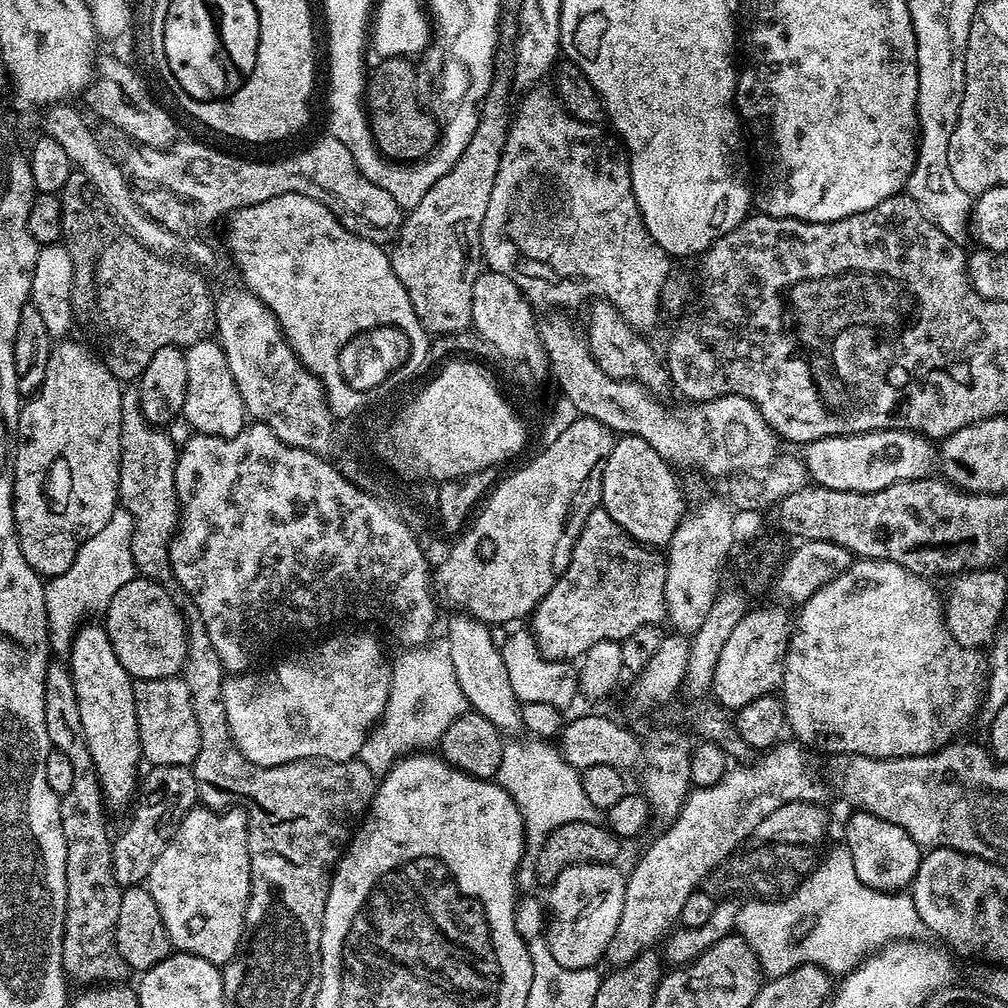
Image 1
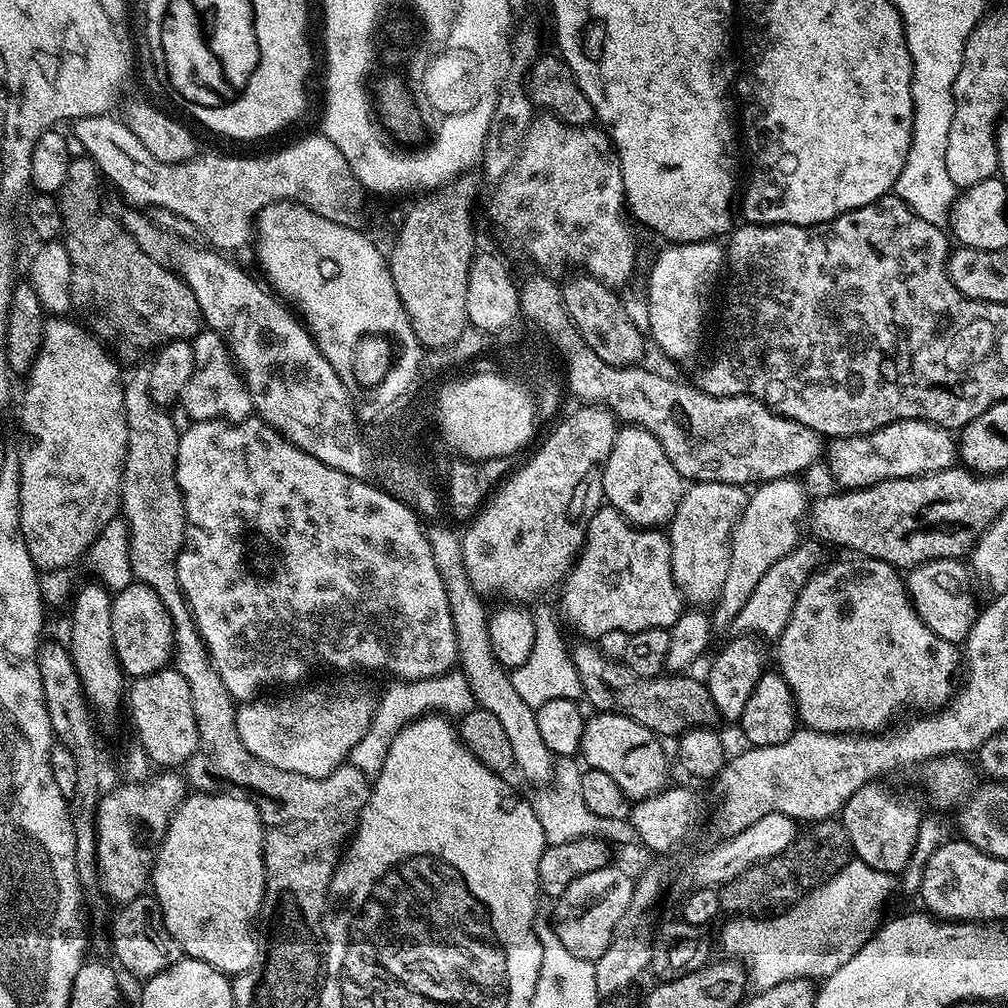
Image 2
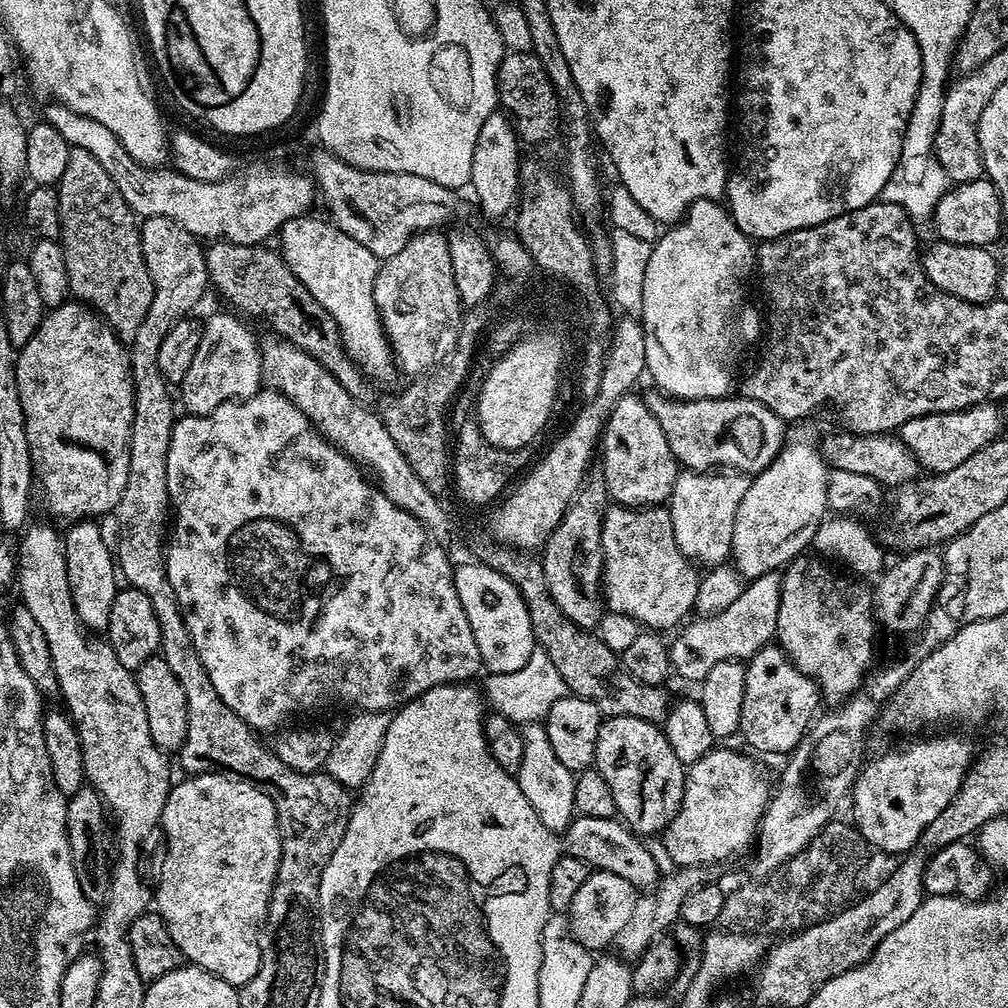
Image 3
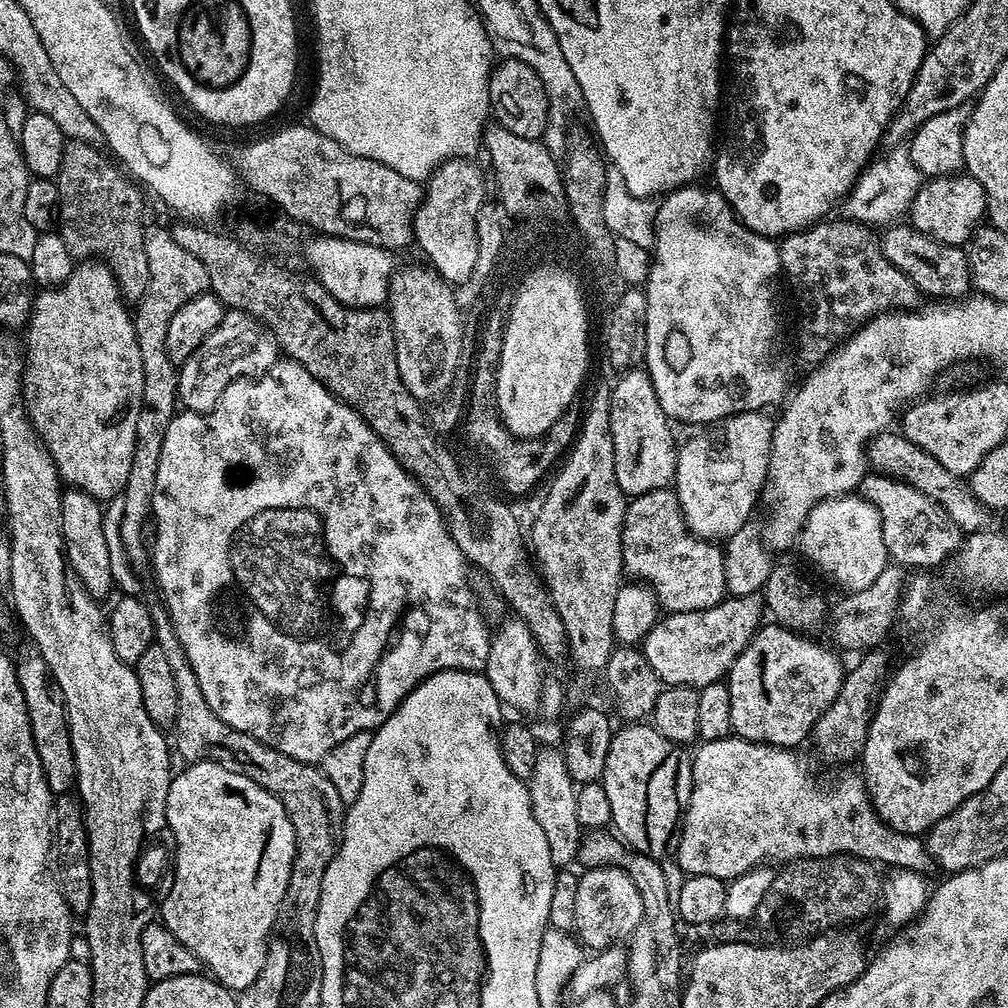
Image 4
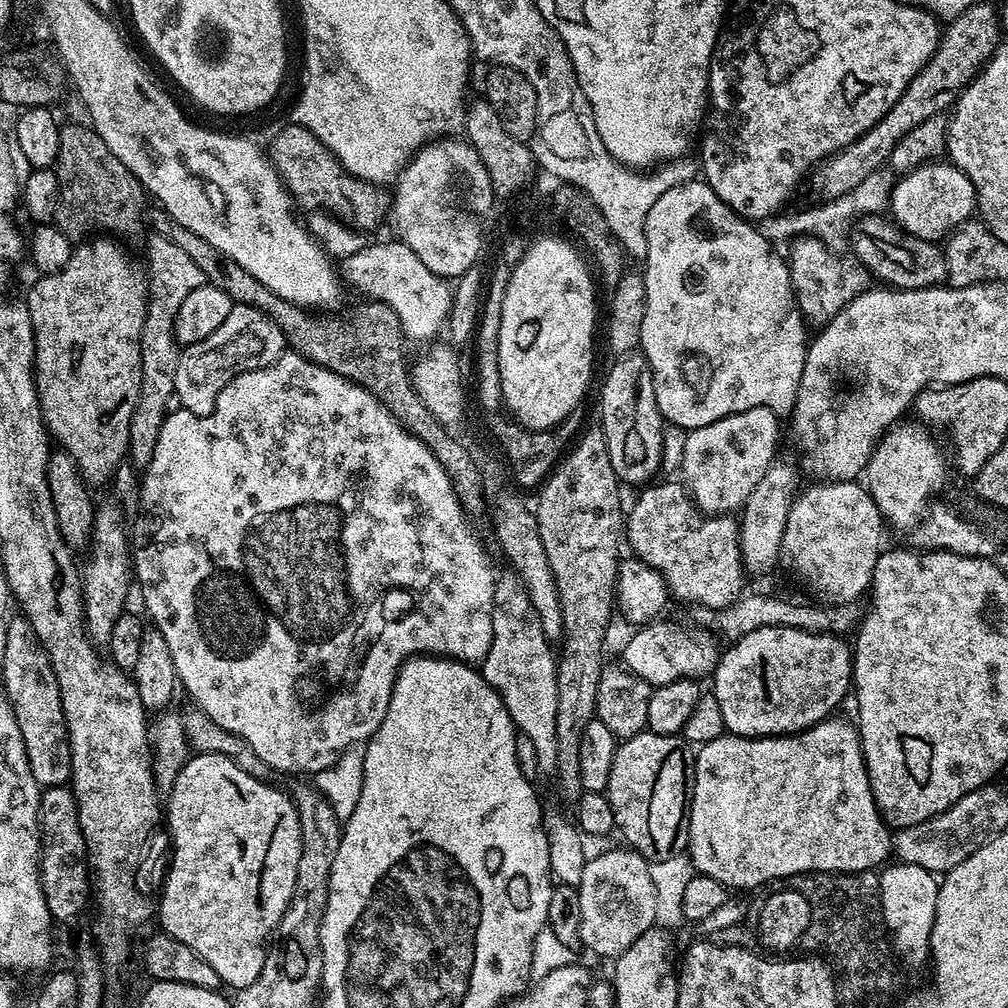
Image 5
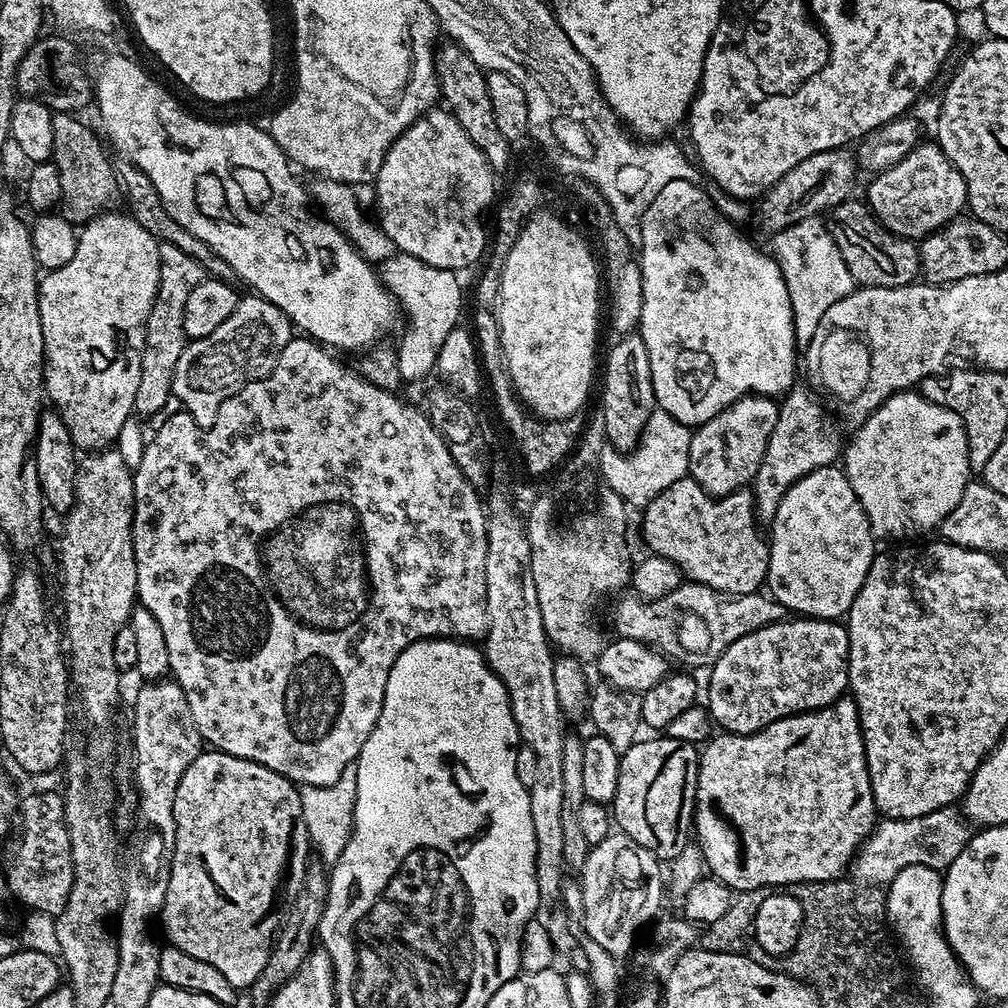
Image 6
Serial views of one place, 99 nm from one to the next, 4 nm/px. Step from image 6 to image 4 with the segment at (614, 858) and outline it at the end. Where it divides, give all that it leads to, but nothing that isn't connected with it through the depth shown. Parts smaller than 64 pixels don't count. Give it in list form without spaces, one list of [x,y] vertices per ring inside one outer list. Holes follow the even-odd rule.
[[[590,868],[580,876],[574,932],[585,949],[608,948],[631,937],[642,918],[642,898],[639,897],[638,887],[622,869]]]

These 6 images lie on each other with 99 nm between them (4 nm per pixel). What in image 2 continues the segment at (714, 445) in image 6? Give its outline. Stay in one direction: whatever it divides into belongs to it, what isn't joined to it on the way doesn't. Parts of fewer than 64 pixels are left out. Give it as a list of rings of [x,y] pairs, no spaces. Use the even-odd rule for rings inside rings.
[[[697,481],[685,489],[678,510],[669,523],[668,533],[671,573],[689,605],[706,608],[719,599],[732,565],[732,531],[740,511],[747,504],[747,497],[747,491],[735,484]]]

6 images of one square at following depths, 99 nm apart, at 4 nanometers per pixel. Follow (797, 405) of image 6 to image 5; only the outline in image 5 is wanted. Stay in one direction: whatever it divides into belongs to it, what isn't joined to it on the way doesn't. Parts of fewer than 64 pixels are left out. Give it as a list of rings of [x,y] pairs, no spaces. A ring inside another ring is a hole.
[[[781,458],[774,459],[738,512],[740,563],[749,577],[764,576],[772,567],[777,567],[786,518],[792,509],[792,501],[798,492],[796,483],[801,476],[797,465],[793,461],[792,464]]]

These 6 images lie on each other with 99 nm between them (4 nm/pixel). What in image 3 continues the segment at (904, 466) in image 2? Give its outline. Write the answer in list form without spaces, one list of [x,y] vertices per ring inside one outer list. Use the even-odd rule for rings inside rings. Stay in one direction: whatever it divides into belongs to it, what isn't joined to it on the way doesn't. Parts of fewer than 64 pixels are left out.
[[[995,403],[975,404],[962,412],[931,412],[929,416],[915,416],[898,429],[900,441],[914,454],[921,469],[932,474],[954,470],[966,458],[973,456],[1000,432],[1000,412]]]

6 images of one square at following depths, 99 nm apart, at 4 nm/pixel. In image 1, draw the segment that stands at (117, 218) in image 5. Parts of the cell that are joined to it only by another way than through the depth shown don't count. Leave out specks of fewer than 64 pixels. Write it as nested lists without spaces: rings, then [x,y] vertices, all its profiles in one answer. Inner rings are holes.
[[[79,170],[73,171],[58,195],[62,202],[62,243],[70,254],[70,262],[74,262],[72,314],[78,328],[89,336],[87,339],[116,380],[139,381],[144,367],[158,350],[162,350],[162,346],[187,350],[194,342],[207,340],[215,333],[216,296],[204,277],[207,275],[199,267],[188,262],[179,264],[176,261],[179,259],[151,252],[136,240],[100,203],[88,179]]]

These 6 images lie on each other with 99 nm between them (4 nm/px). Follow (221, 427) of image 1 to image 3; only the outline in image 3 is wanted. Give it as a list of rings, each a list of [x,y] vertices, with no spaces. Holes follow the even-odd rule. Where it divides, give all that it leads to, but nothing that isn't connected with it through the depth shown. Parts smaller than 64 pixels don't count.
[[[216,312],[208,321],[203,321],[204,333],[202,342],[198,342],[198,354],[194,354],[194,362],[190,362],[190,370],[186,370],[186,378],[178,385],[178,392],[184,395],[185,413],[205,416],[226,402],[245,400],[261,391],[257,335],[252,334],[239,315],[228,312]]]

